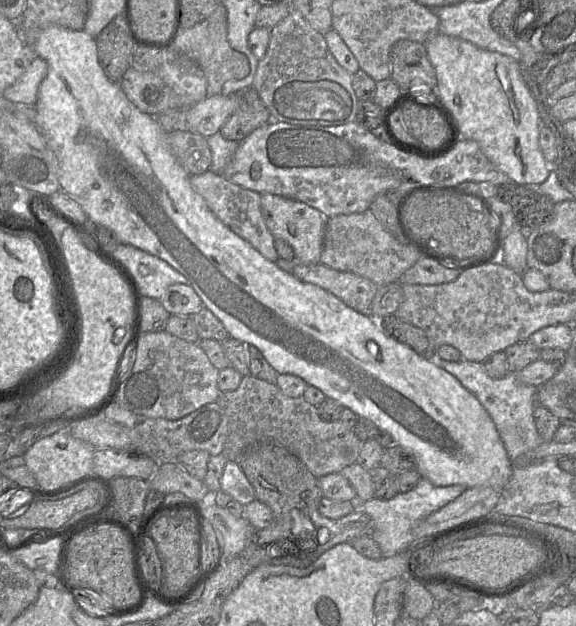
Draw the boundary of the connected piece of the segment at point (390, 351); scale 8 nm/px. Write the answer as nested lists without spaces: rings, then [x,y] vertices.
[[[50,25],[42,29],[33,42],[32,49],[36,56],[44,59],[48,71],[42,80],[38,98],[35,103],[36,116],[34,125],[41,132],[46,144],[54,152],[59,161],[58,181],[61,191],[76,201],[87,214],[88,218],[112,230],[119,243],[132,245],[154,255],[182,274],[202,300],[203,306],[209,309],[224,325],[231,338],[255,346],[268,363],[280,374],[292,374],[302,378],[308,385],[320,389],[326,397],[338,401],[342,406],[351,409],[360,417],[372,421],[379,429],[392,435],[397,445],[407,449],[416,462],[416,470],[421,477],[427,478],[436,486],[464,485],[490,486],[502,489],[509,482],[513,473],[513,463],[509,458],[504,443],[494,421],[480,401],[452,374],[442,369],[437,360],[427,360],[415,352],[410,346],[399,342],[385,334],[379,327],[377,319],[364,315],[347,306],[343,301],[327,290],[300,281],[291,273],[280,269],[274,262],[263,257],[247,241],[229,229],[207,206],[205,200],[193,189],[190,174],[178,162],[168,145],[169,134],[158,120],[135,107],[121,89],[120,83],[111,81],[103,71],[98,60],[95,38],[82,30],[71,30],[58,25]]]

